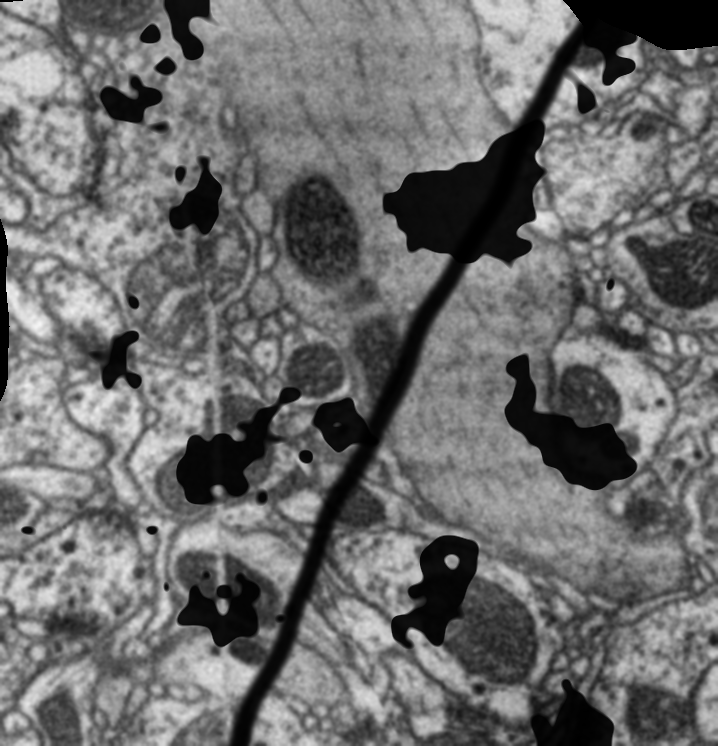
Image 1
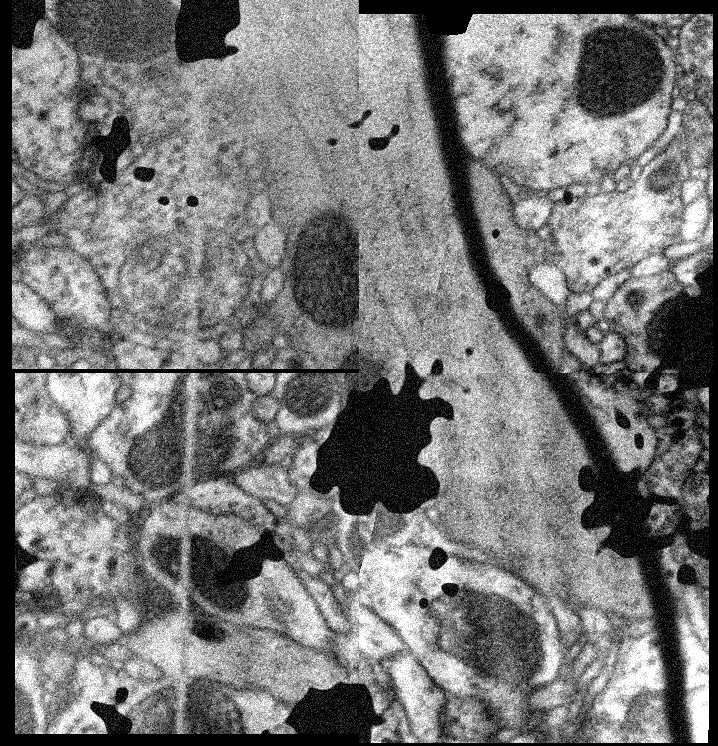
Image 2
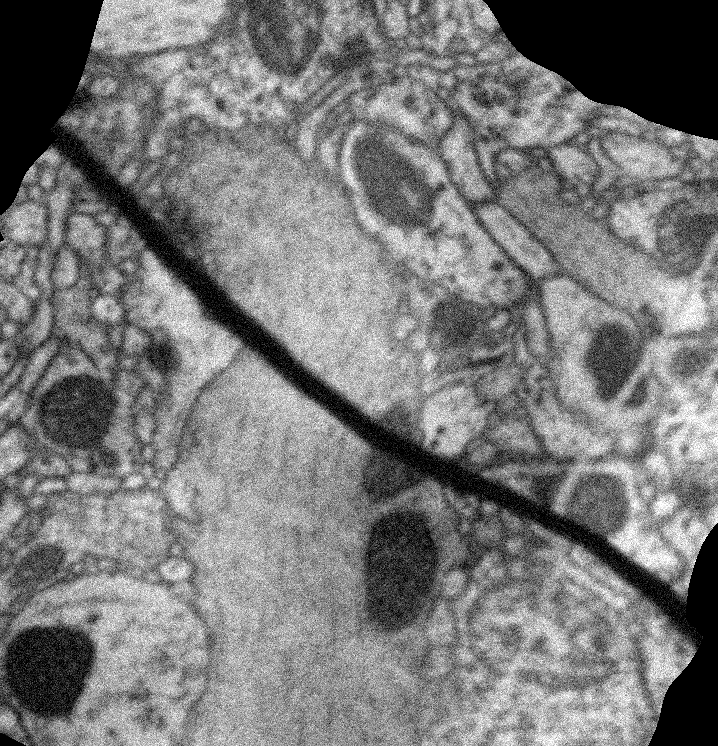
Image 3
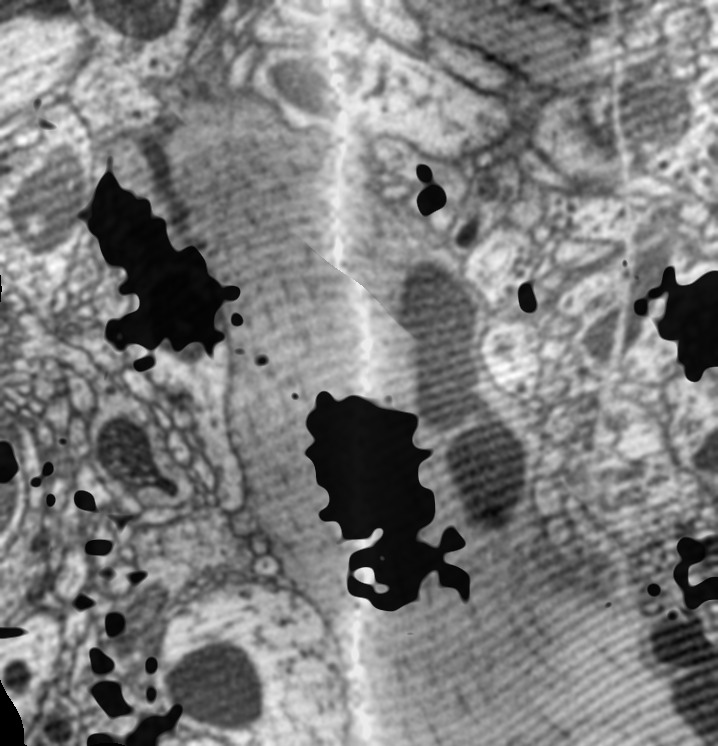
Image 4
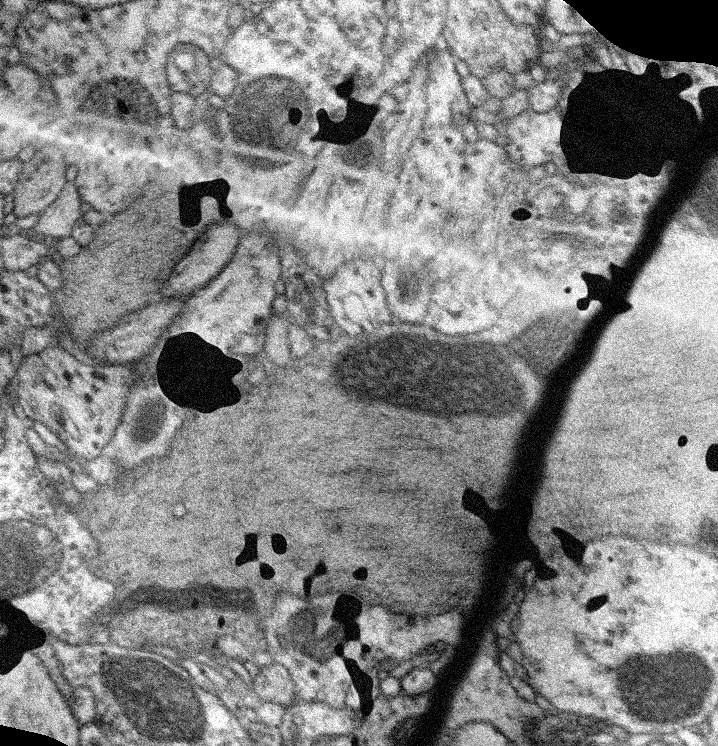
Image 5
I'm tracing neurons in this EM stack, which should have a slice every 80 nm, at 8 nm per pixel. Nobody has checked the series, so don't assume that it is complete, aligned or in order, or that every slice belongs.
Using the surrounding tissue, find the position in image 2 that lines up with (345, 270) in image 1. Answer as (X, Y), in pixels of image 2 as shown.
(349, 300)

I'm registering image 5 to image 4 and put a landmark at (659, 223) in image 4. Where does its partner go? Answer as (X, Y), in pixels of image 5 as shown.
(373, 145)

